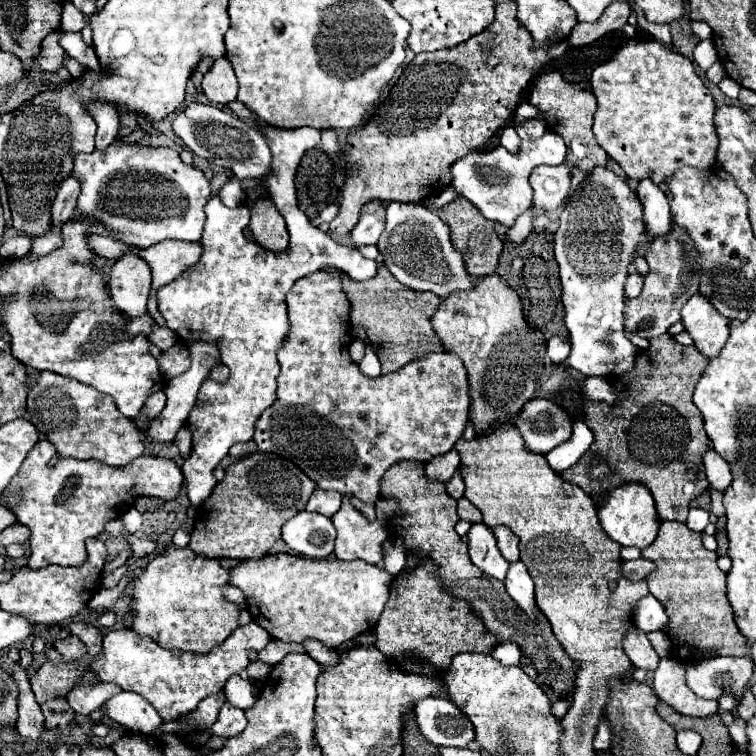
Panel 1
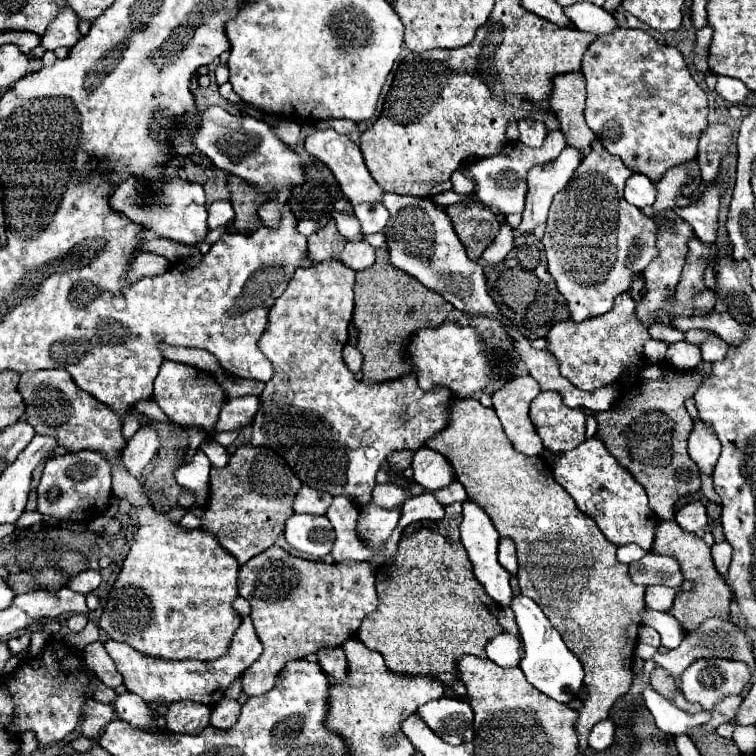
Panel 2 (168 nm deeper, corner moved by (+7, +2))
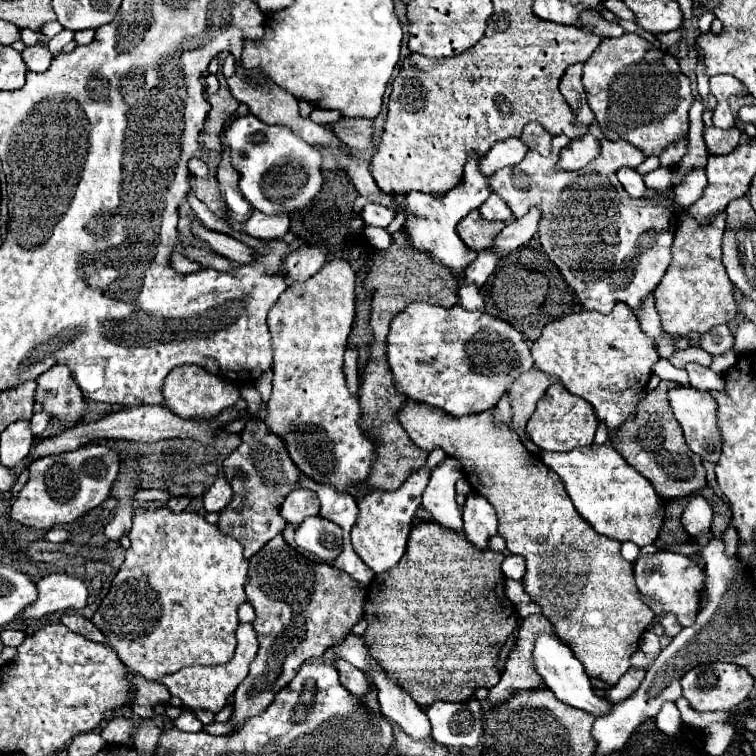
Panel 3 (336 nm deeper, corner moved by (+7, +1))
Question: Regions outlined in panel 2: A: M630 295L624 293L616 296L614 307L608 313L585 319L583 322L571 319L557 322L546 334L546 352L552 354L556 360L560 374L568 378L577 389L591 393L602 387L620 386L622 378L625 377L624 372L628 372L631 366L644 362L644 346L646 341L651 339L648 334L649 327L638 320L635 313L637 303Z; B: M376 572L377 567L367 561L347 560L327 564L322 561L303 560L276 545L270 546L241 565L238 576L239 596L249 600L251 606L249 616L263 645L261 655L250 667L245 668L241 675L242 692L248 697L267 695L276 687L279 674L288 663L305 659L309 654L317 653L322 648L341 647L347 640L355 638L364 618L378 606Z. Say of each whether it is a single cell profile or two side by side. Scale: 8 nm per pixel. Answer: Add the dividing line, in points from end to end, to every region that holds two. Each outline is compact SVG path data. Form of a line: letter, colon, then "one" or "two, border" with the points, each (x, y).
A: one
B: one

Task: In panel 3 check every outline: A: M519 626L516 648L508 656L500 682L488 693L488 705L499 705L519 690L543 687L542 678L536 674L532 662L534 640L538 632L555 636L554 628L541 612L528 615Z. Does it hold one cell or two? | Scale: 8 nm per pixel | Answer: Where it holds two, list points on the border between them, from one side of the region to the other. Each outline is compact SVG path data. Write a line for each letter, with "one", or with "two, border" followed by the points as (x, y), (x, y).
A: one

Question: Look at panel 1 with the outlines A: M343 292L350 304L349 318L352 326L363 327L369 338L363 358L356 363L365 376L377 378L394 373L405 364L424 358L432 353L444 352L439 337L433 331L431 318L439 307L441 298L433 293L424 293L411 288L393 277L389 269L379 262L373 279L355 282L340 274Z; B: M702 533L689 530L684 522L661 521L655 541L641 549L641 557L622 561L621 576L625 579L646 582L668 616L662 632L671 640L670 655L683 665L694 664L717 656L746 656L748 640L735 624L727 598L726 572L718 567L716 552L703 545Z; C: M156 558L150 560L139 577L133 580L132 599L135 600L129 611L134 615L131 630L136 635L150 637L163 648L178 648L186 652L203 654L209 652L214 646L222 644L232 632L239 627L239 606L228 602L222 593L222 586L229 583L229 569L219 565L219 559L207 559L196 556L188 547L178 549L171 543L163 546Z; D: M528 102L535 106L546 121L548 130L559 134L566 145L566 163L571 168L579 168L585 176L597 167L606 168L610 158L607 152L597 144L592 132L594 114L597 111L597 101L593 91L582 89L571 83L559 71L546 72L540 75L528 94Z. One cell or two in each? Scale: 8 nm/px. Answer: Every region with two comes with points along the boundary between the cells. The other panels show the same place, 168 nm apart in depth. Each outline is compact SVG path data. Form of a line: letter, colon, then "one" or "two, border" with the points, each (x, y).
A: two, border (368, 344), (378, 357), (381, 375)
B: two, border (641, 557), (648, 559), (654, 565), (654, 568), (643, 579), (644, 581)
C: one
D: one

